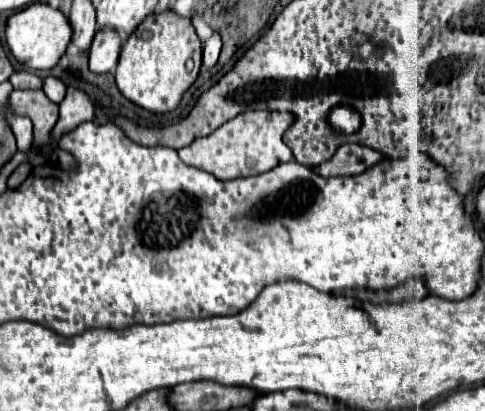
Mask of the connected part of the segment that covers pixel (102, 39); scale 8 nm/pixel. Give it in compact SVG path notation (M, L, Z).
M99 29L89 49L89 69L93 73L113 73L121 51L121 39L115 29Z

